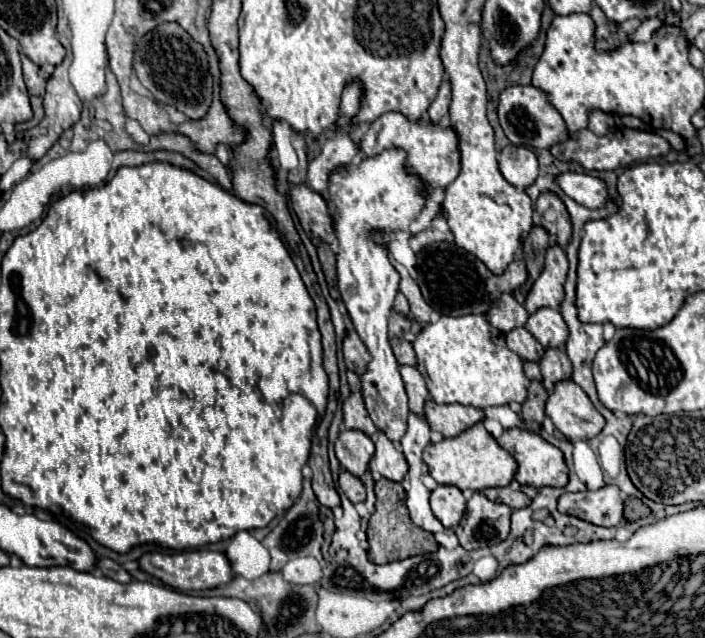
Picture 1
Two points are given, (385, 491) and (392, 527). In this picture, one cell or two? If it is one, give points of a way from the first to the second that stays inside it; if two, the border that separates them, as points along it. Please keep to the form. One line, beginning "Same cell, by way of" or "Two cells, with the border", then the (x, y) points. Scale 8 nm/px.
Same cell, by way of (393, 506)

